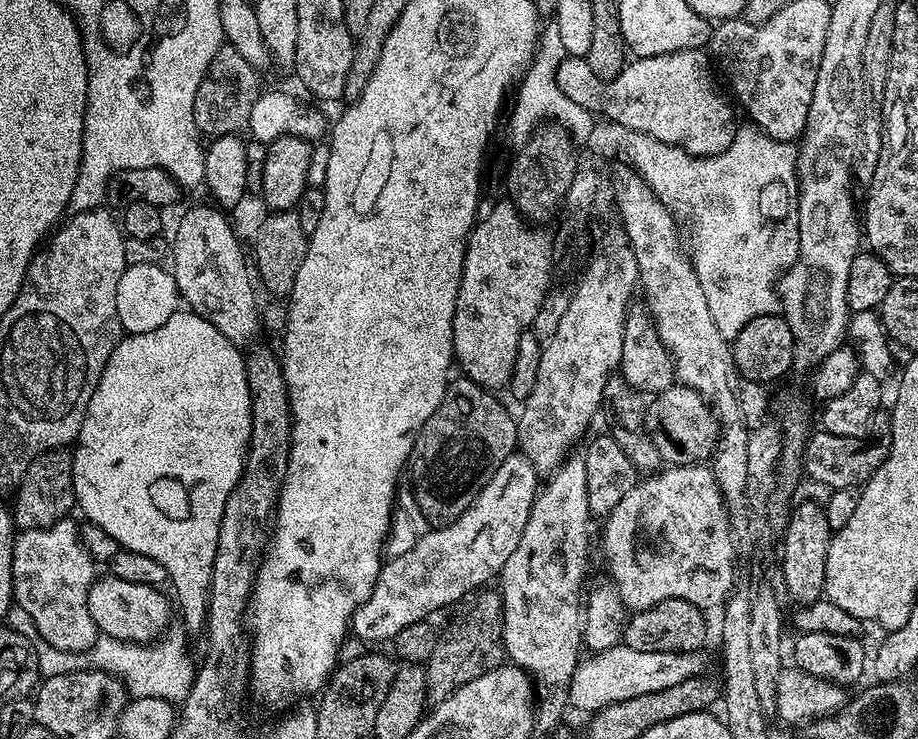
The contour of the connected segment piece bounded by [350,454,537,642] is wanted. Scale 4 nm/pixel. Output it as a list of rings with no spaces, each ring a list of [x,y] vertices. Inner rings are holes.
[[[514,454],[506,458],[506,462],[498,466],[494,478],[486,482],[483,492],[477,494],[475,504],[468,507],[454,523],[447,524],[445,528],[432,528],[423,533],[417,539],[416,545],[406,550],[406,554],[391,557],[381,567],[374,590],[366,598],[366,602],[362,602],[362,606],[352,615],[351,635],[365,642],[395,641],[398,630],[419,620],[427,621],[431,612],[436,612],[439,608],[454,603],[455,600],[463,601],[469,594],[483,589],[487,585],[484,583],[491,576],[492,579],[499,577],[506,566],[506,558],[510,558],[510,554],[514,554],[514,550],[518,547],[518,542],[522,542],[522,530],[530,518],[530,510],[536,500],[537,489],[524,488],[528,484],[524,468],[526,469],[526,460],[523,455]]]

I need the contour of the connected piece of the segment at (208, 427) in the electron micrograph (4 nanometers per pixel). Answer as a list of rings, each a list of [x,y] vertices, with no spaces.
[[[179,310],[158,329],[125,335],[116,345],[104,364],[71,449],[79,511],[84,511],[91,523],[102,526],[121,548],[147,554],[166,566],[184,611],[184,624],[196,632],[203,633],[208,622],[208,589],[218,530],[226,498],[230,498],[244,469],[251,425],[252,395],[245,353],[206,318],[191,310]]]

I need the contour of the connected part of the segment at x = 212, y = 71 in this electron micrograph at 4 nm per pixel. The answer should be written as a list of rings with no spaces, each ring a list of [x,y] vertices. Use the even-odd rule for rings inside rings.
[[[227,46],[221,47],[220,53],[210,62],[208,75],[198,86],[198,94],[194,98],[194,122],[197,129],[208,138],[243,133],[249,127],[251,110],[262,93],[260,76],[257,68],[250,66],[242,54]]]

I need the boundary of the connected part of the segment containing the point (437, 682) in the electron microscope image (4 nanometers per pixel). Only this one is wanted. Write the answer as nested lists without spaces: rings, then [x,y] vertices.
[[[480,590],[467,601],[468,609],[456,616],[437,635],[434,654],[430,654],[424,668],[428,703],[441,704],[454,690],[466,686],[474,678],[482,678],[499,664],[505,663],[504,651],[504,600],[499,591]]]

